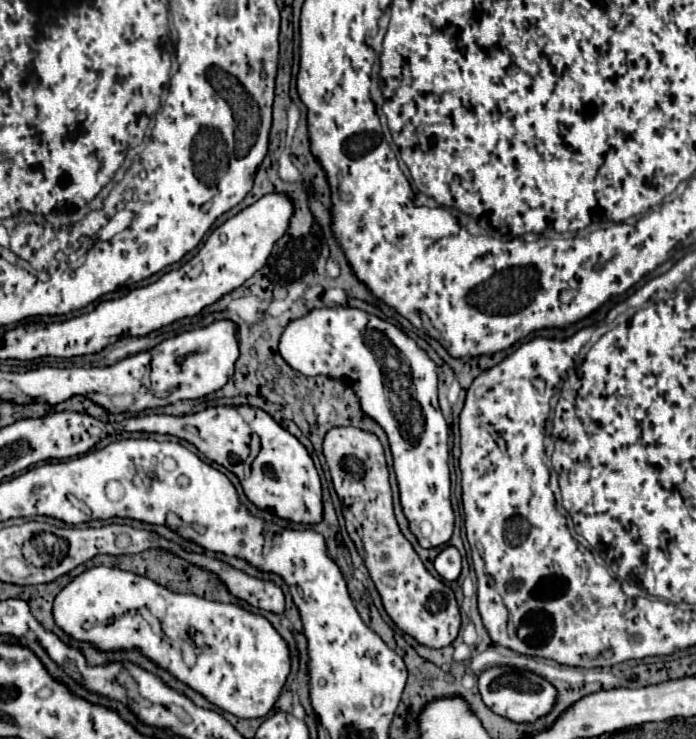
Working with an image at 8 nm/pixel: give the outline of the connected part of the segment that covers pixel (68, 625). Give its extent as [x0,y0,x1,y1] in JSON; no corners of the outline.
[53,568,289,718]

